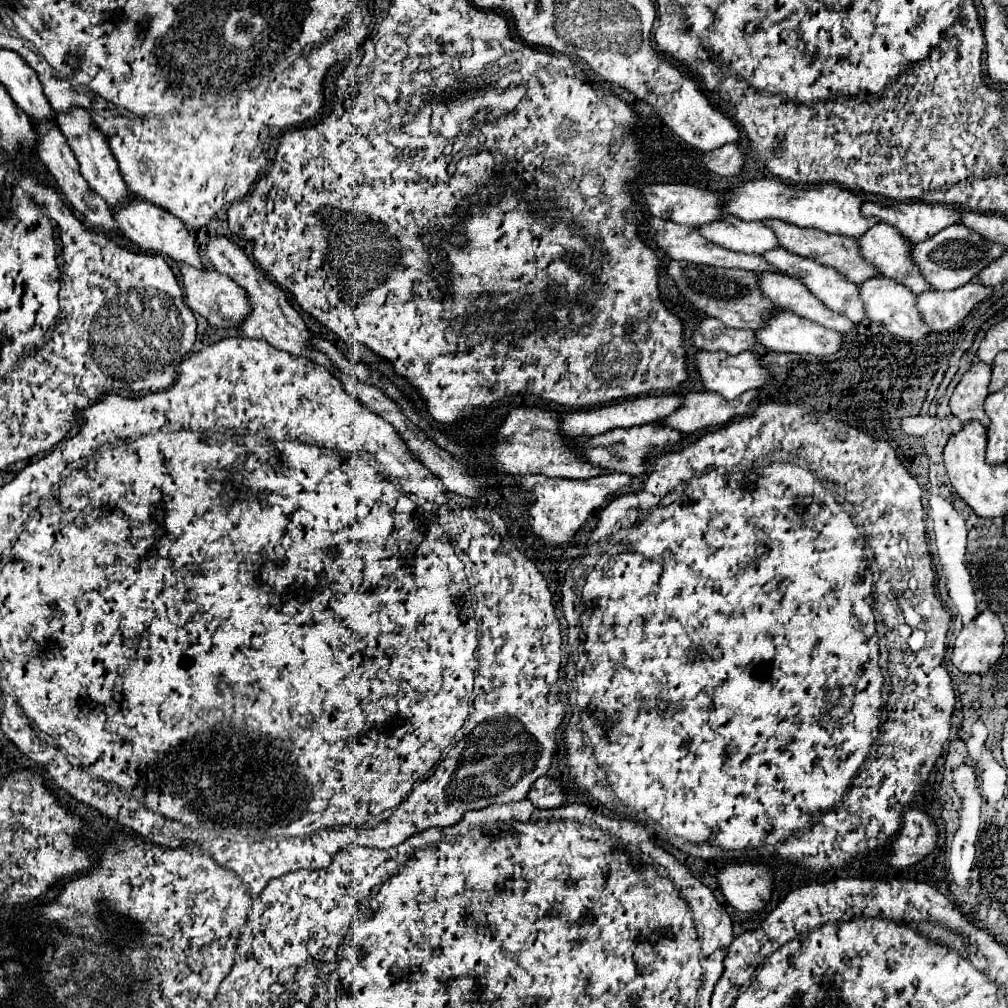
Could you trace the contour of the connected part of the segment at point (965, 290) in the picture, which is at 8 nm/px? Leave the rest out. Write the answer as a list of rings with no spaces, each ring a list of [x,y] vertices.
[[[966,283],[952,291],[924,291],[916,295],[916,307],[930,331],[948,331],[960,323],[976,303],[990,297],[992,287]]]

